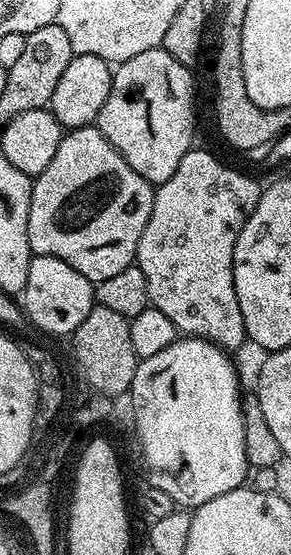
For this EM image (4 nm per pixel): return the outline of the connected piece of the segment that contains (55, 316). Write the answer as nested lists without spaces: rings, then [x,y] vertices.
[[[37,255],[29,265],[29,277],[25,277],[25,289],[21,292],[21,306],[24,316],[35,327],[40,327],[47,335],[70,336],[85,321],[85,317],[96,306],[93,284],[73,265],[65,265],[57,257]]]

